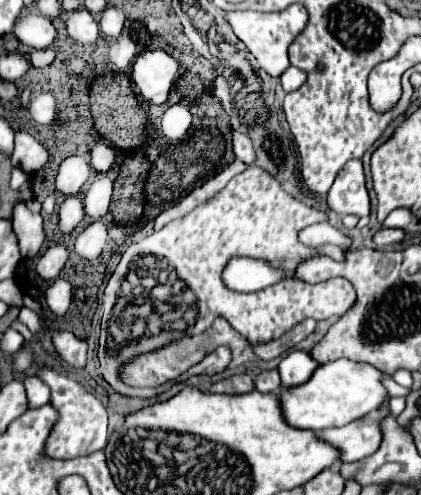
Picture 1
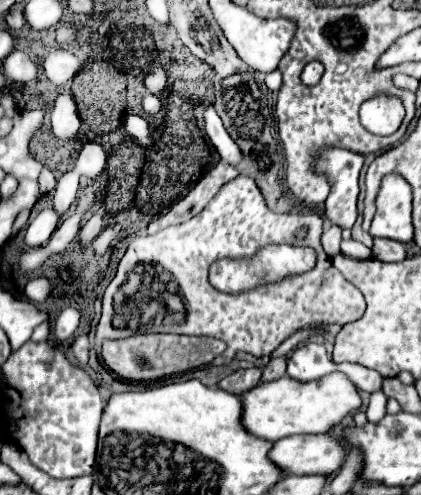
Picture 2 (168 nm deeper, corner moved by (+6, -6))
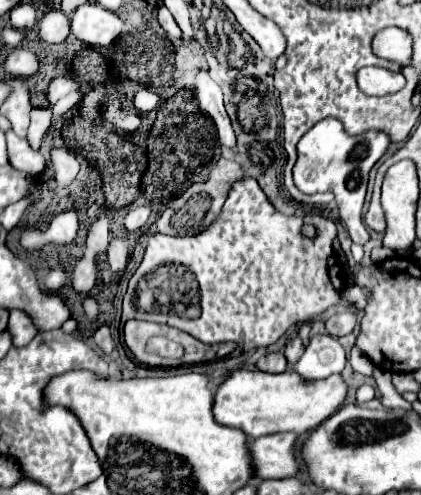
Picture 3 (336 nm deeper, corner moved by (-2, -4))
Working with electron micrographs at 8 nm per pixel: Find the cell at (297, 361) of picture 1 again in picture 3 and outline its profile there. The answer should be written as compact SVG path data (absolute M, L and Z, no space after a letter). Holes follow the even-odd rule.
M318 334L310 338L304 356L296 362L294 370L308 380L328 378L330 374L340 374L346 366L346 352L342 344L328 334Z

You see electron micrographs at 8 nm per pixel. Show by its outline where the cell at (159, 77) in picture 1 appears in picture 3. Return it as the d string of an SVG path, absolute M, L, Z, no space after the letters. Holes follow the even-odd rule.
M152 88L140 90L140 92L136 94L136 98L134 98L134 106L136 106L136 110L138 110L140 114L154 110L154 108L158 106L158 102L160 102L160 96L158 96Z

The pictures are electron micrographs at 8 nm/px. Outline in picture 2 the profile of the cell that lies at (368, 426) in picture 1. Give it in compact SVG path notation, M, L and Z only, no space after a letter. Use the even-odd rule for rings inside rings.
M328 434L310 436L288 436L276 440L270 450L270 460L284 474L330 474L334 472L346 456L348 448L342 440Z

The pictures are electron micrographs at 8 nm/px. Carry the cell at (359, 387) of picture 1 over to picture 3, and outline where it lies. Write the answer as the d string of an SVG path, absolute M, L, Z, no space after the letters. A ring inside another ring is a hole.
M236 370L214 398L214 418L220 424L240 428L250 438L260 438L276 432L306 434L328 420L346 400L348 384L340 374L324 380L306 380L300 374L286 370L284 374L264 374L260 370Z

